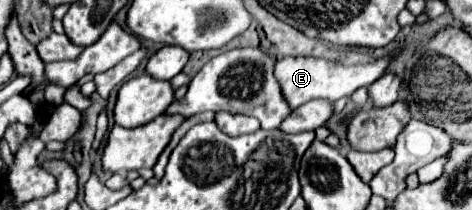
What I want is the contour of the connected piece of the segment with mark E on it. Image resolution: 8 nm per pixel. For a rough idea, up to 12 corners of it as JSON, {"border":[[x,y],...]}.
{"border":[[284,57],[274,75],[290,109],[372,85],[388,59],[344,67]]}

